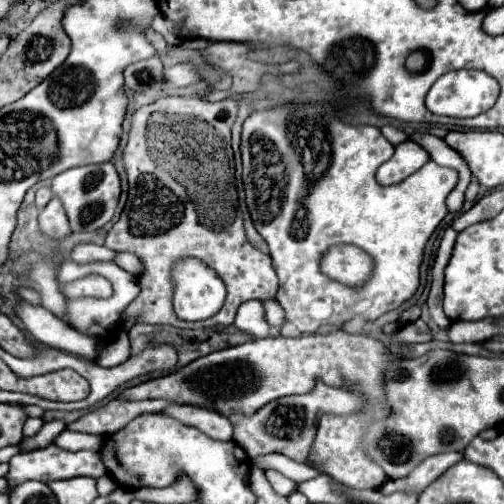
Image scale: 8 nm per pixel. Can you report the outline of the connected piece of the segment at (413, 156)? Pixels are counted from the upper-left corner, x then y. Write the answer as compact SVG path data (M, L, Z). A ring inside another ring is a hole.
M405 140L395 148L395 154L377 170L377 180L381 184L395 184L415 173L423 164L431 160L429 152L413 140ZM417 148L417 150L413 150Z

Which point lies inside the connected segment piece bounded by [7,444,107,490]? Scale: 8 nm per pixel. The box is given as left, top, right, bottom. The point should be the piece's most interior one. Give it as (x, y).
(51, 463)

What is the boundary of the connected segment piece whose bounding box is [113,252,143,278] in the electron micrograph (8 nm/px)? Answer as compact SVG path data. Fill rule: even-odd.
M121 252L121 254L115 254L115 260L113 260L119 268L131 272L135 278L139 276L139 272L143 272L143 264L139 264L139 256L131 256L131 252Z

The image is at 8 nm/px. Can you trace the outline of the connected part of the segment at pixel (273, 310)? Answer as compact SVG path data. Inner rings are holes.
M263 302L263 306L265 306L265 318L267 318L267 322L269 322L271 326L281 328L283 322L285 322L285 312L283 312L283 308L281 308L277 302Z

